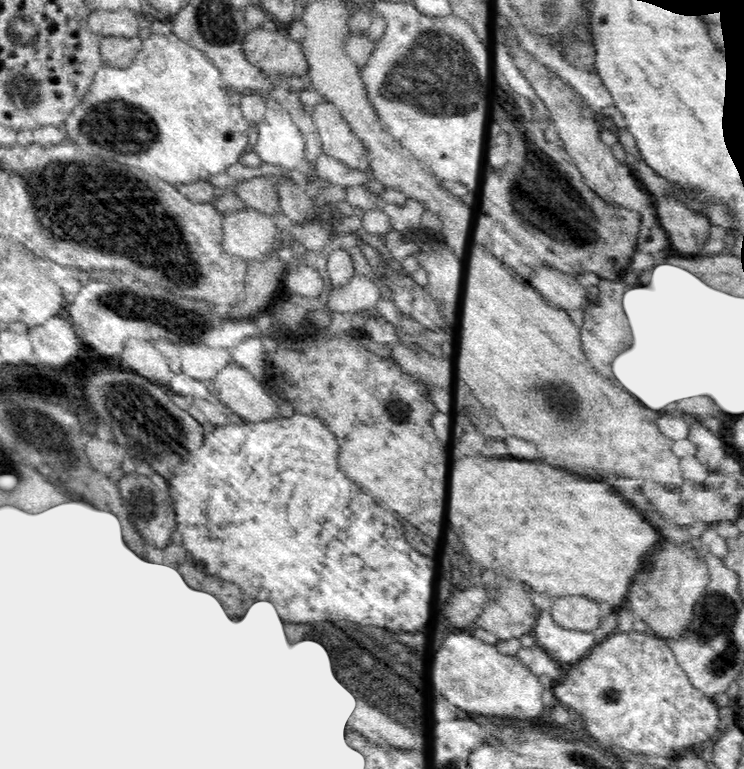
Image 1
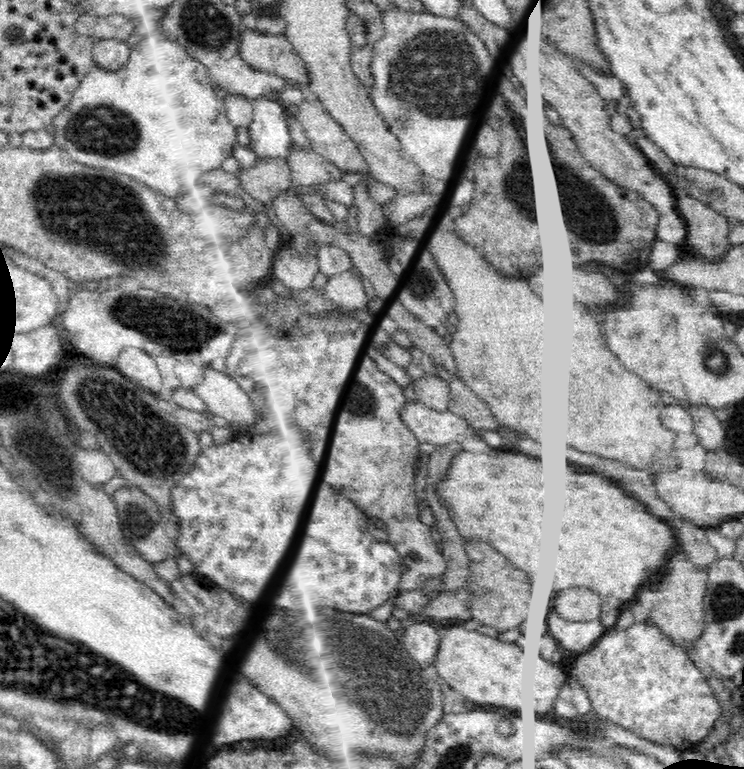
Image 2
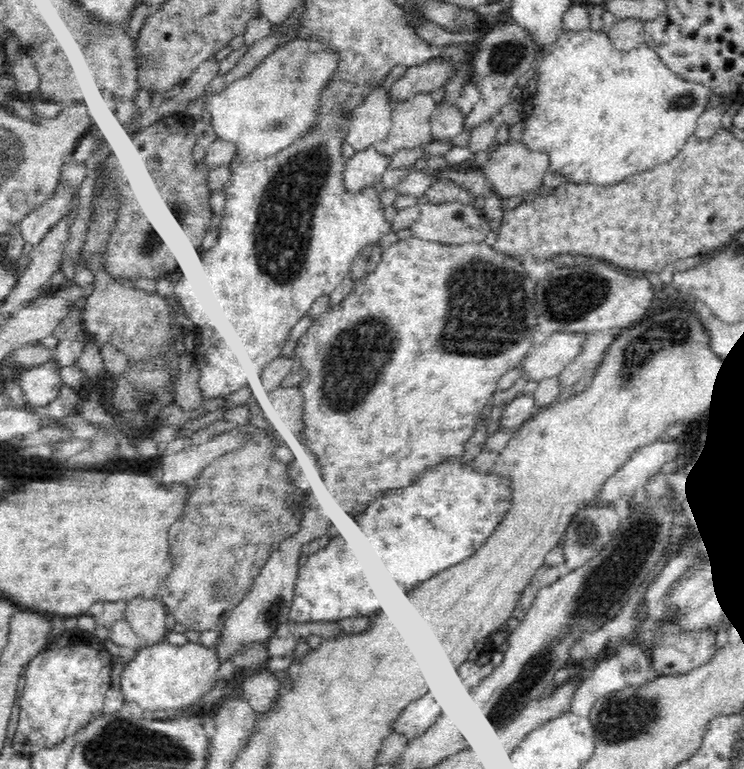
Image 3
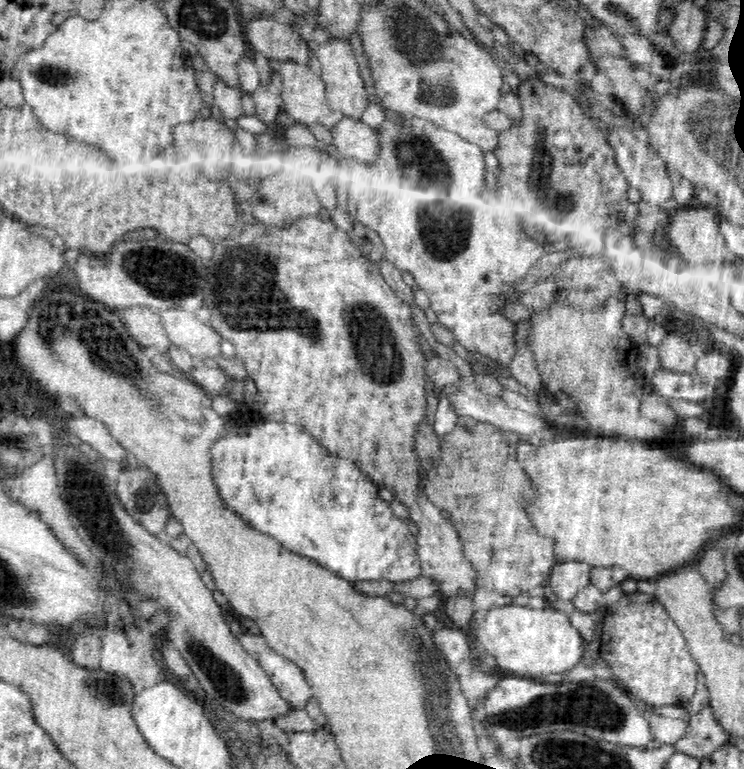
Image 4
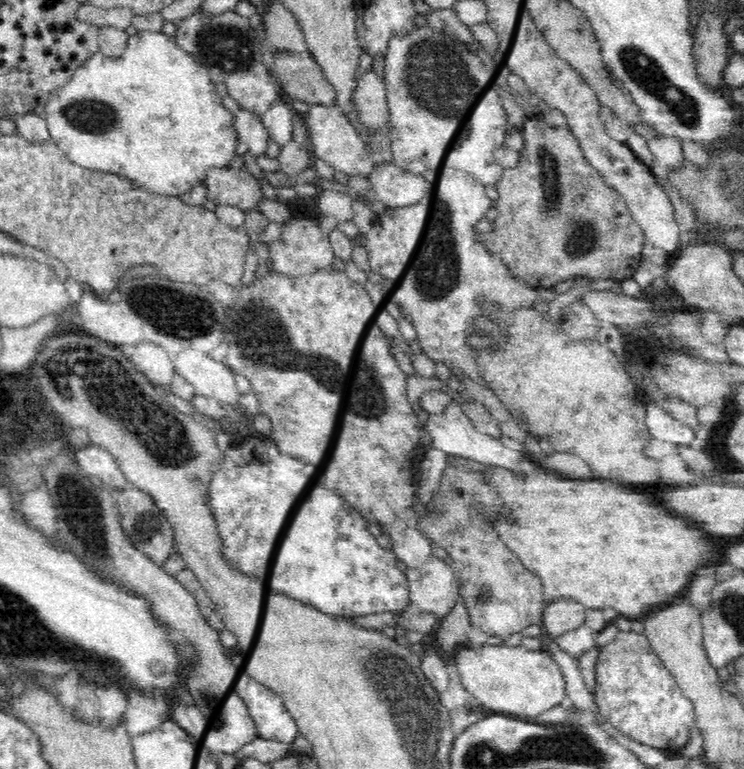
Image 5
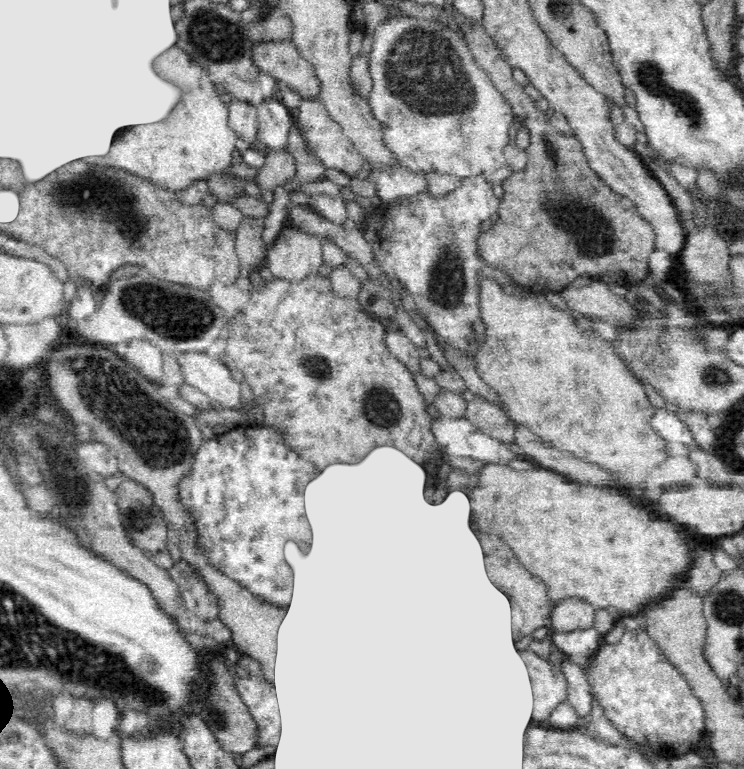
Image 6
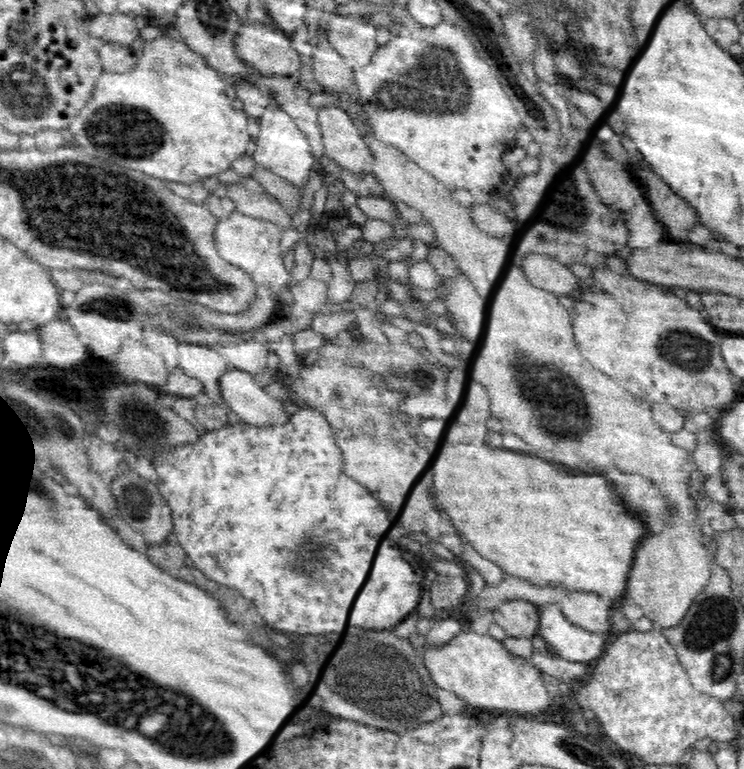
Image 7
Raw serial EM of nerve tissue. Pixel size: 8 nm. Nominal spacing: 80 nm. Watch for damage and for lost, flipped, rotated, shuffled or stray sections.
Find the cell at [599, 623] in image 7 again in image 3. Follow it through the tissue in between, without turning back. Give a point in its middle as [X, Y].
[146, 618]

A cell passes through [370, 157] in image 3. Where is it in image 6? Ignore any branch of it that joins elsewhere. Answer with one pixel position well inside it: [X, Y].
[400, 182]

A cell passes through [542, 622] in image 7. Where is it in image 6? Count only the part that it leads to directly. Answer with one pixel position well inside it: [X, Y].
[586, 643]

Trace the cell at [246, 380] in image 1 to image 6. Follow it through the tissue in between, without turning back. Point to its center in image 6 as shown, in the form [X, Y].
[215, 379]

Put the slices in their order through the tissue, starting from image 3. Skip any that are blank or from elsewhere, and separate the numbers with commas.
3, 4, 5, 6, 2, 1, 7

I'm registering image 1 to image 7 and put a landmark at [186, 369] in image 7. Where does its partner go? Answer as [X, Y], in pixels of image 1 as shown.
[188, 367]

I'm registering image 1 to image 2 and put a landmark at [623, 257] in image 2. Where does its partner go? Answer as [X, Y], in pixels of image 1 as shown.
[608, 267]

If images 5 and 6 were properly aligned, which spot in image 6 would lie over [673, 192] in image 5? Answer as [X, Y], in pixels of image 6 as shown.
[678, 194]

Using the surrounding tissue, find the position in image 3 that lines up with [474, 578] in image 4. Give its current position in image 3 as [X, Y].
[235, 614]

